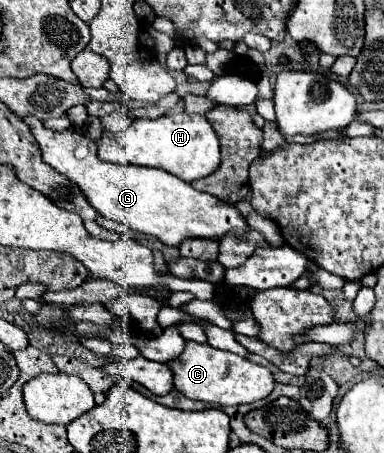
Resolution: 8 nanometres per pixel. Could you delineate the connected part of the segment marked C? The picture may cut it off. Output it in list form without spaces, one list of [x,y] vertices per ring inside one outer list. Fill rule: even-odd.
[[[185,341],[183,353],[177,359],[169,361],[167,367],[171,367],[173,371],[173,387],[179,393],[187,395],[189,399],[199,399],[217,405],[241,405],[259,401],[273,391],[275,383],[267,367],[251,363],[249,359],[239,357],[235,353],[219,351],[209,343]]]

